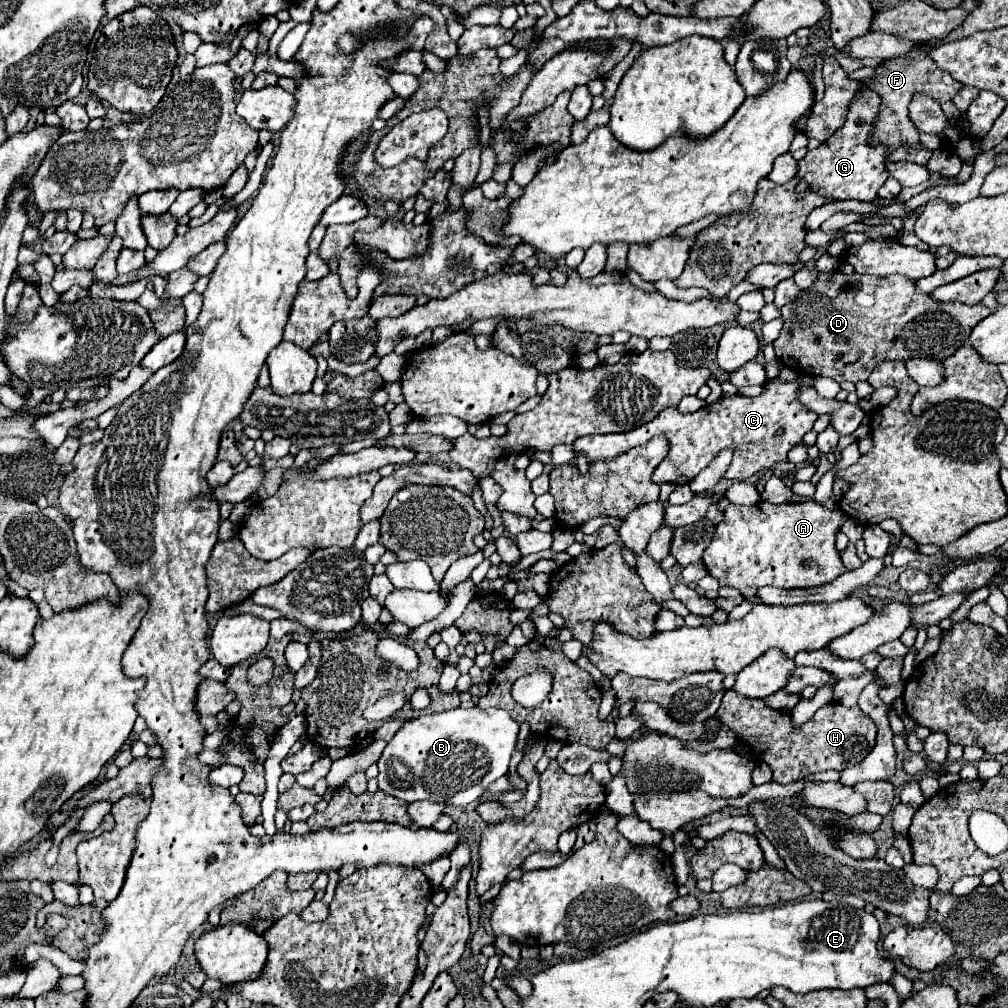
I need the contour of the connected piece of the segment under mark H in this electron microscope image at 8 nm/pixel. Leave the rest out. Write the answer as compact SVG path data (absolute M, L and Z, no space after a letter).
M728 690L718 708L718 718L738 736L740 742L750 746L758 760L772 768L772 780L778 784L794 784L820 770L844 770L854 766L870 754L876 740L876 726L872 724L872 718L862 714L858 706L844 708L838 702L824 704L802 728L792 730L788 712L772 710L764 704L764 700L742 698L740 694Z

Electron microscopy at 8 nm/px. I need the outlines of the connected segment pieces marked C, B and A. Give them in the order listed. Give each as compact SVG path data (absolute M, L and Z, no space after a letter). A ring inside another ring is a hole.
M800 376L796 382L780 382L778 378L768 380L764 384L764 392L756 398L746 396L724 396L714 404L706 404L698 412L692 414L680 414L676 408L664 410L658 414L654 422L648 422L646 426L640 426L638 430L630 430L630 434L604 434L604 436L582 436L578 438L574 446L574 458L580 454L586 456L590 464L598 460L612 460L620 454L626 454L634 446L642 446L648 440L652 440L658 434L664 434L670 442L670 450L666 458L654 468L652 482L656 484L688 484L698 472L702 472L724 448L734 450L734 458L730 468L726 470L724 478L730 480L750 480L762 470L772 468L774 464L786 460L788 450L802 440L802 436L812 430L814 420L818 414L812 410L806 410L796 400L796 390L800 384L812 384L810 376ZM782 428L782 436L774 436L776 430Z
M454 708L406 720L378 760L378 784L386 794L404 800L428 800L464 808L478 800L490 782L508 772L520 726L506 710Z
M818 502L728 506L724 520L716 526L714 540L706 548L702 562L720 586L736 588L812 588L844 574L846 568L834 546L836 534L848 516L842 510L828 510Z

